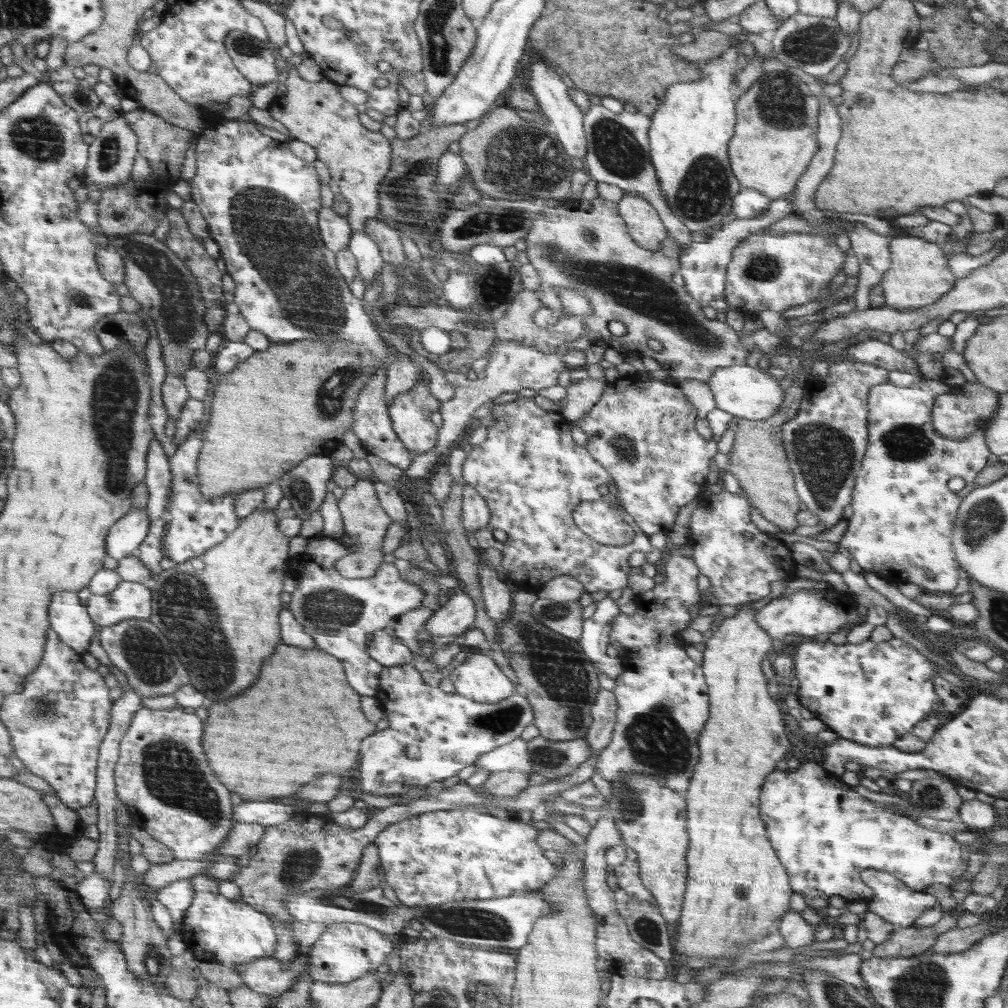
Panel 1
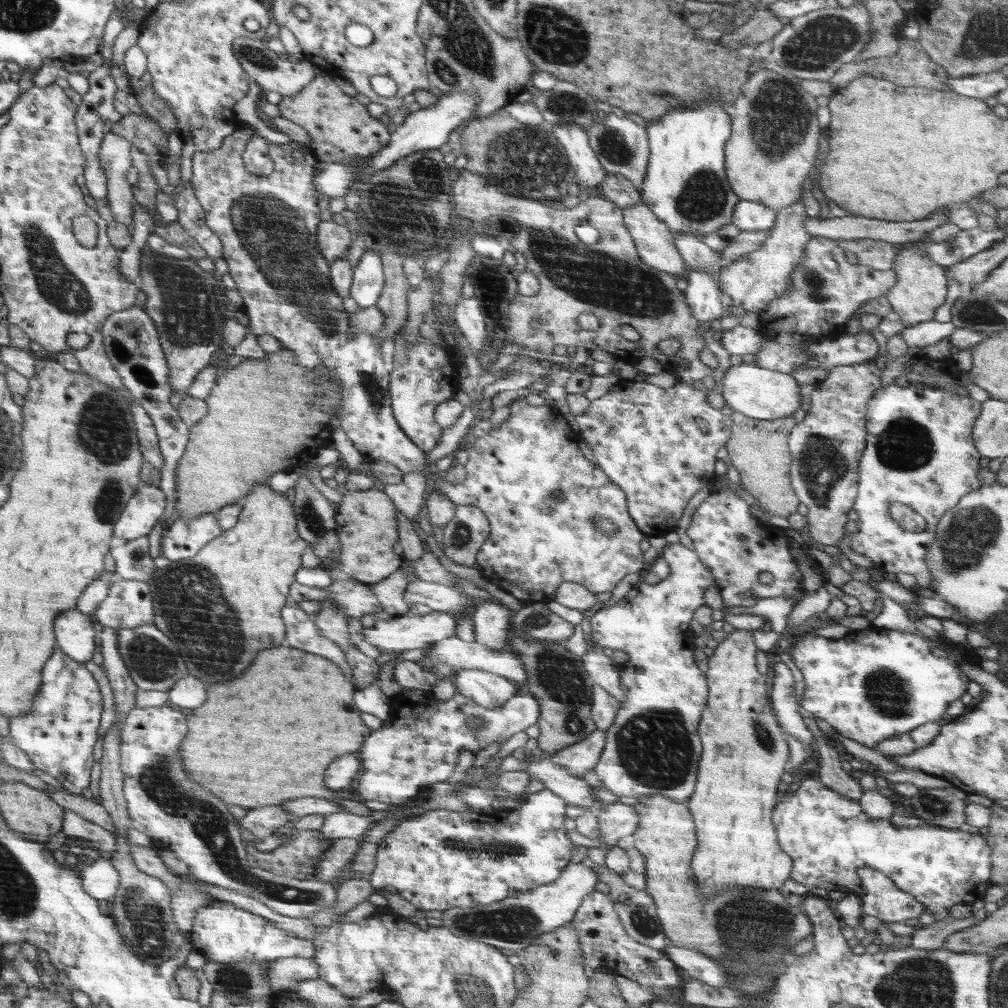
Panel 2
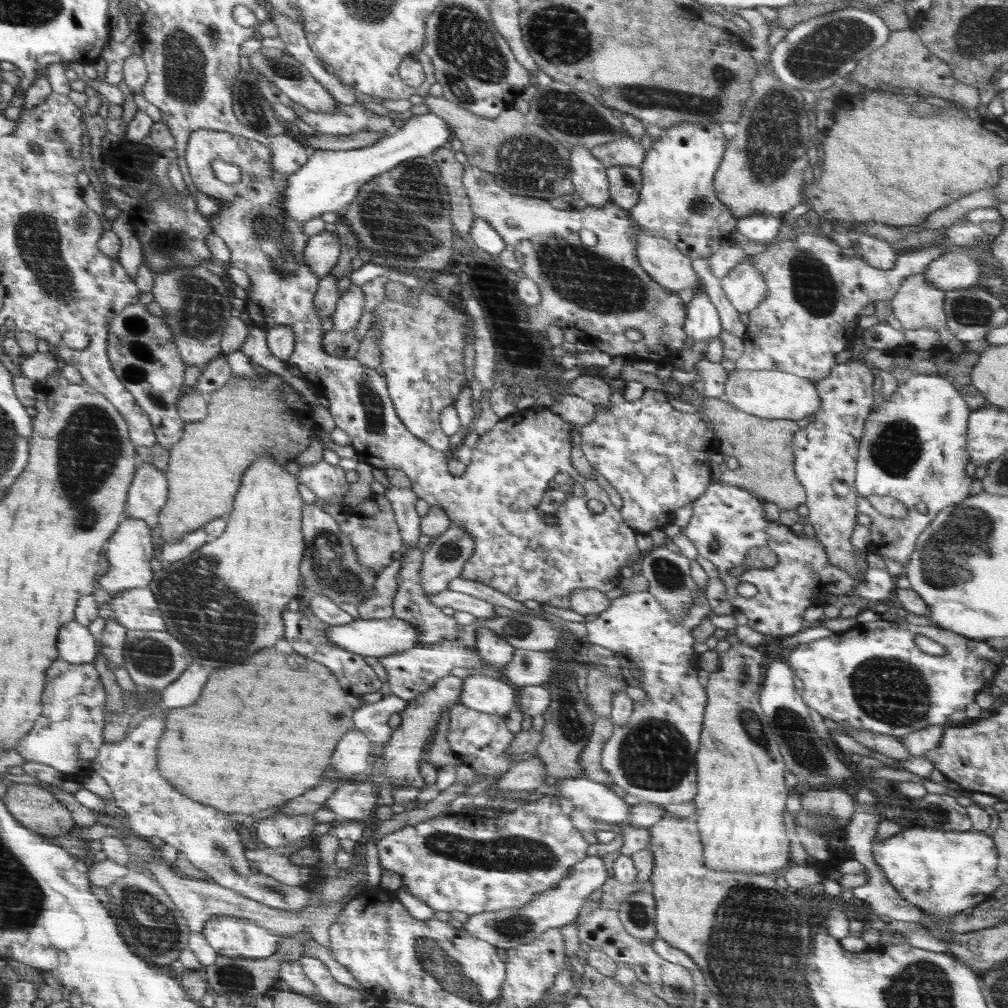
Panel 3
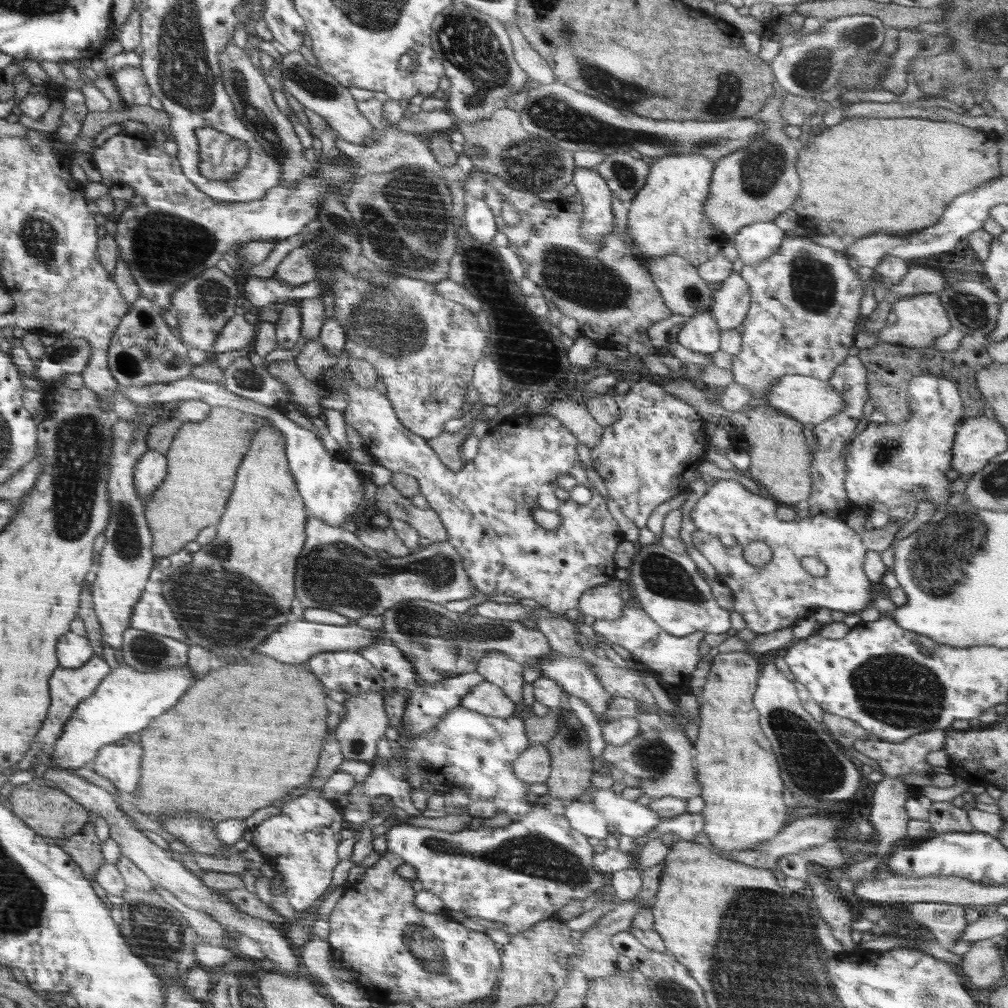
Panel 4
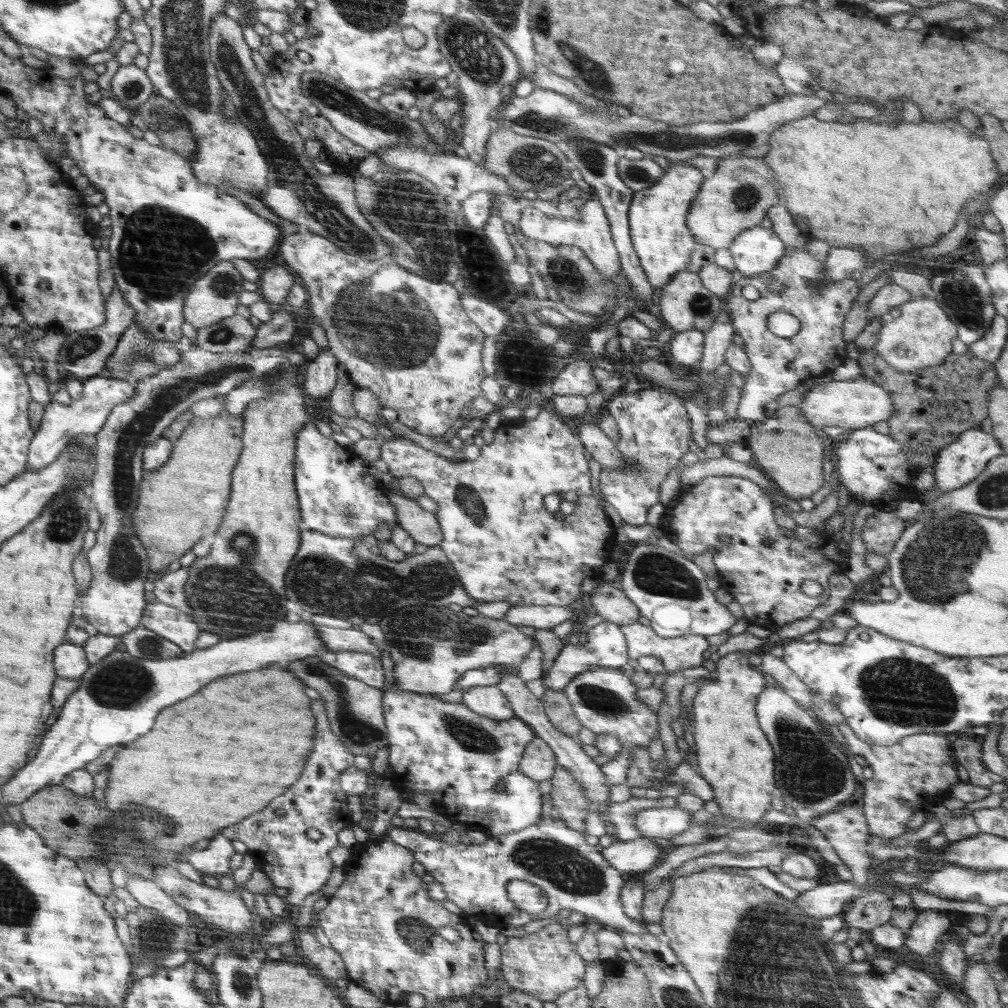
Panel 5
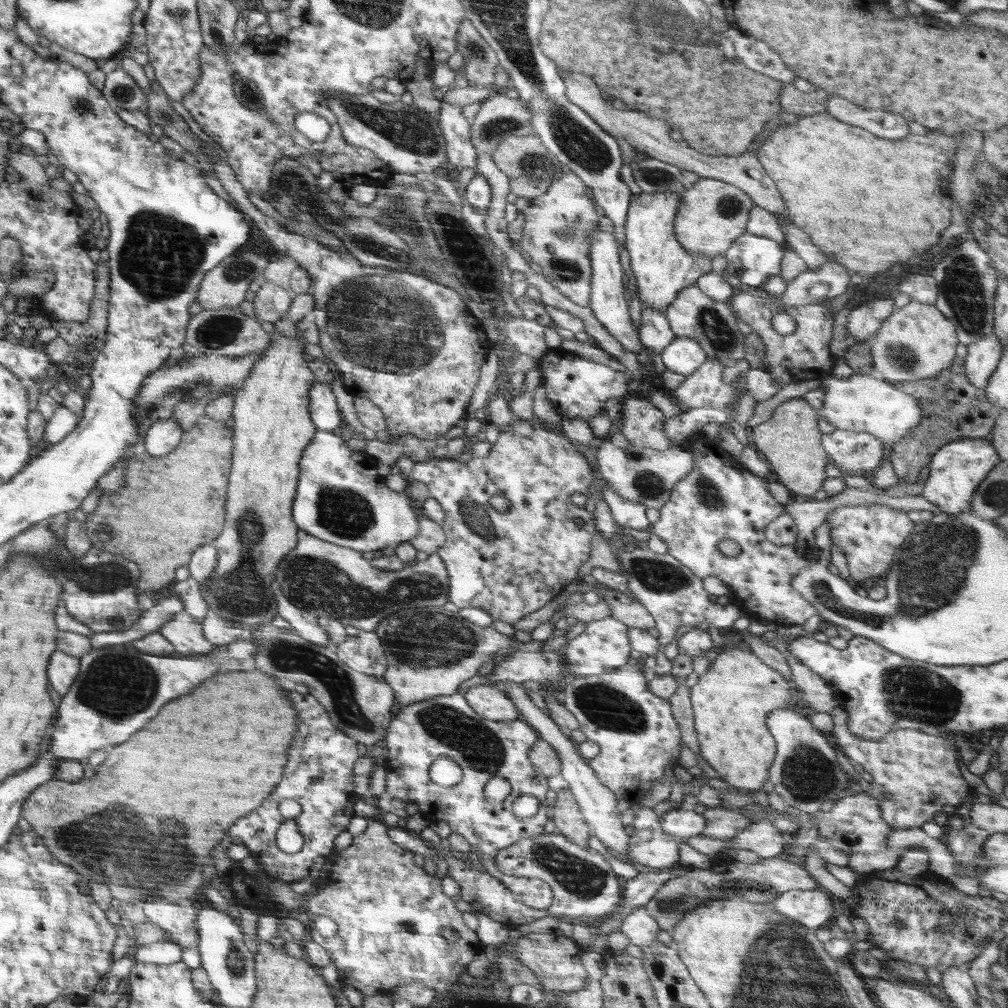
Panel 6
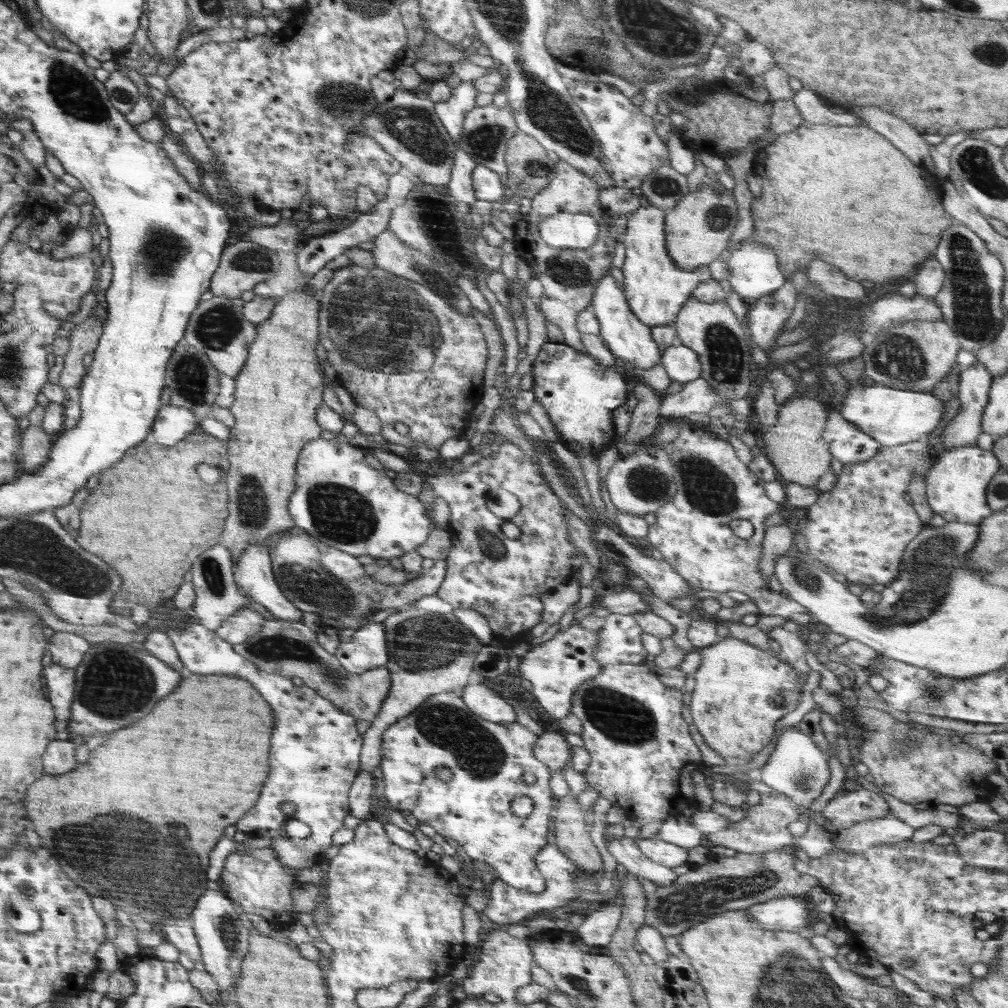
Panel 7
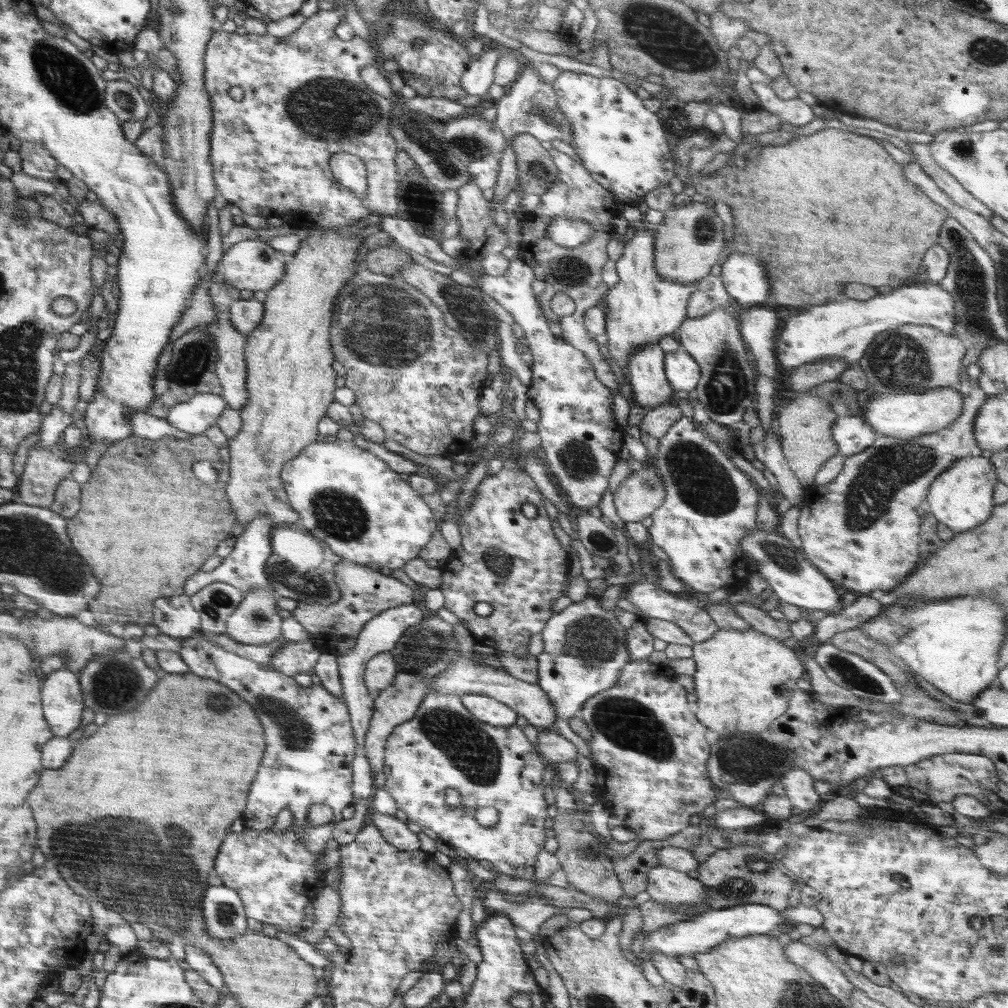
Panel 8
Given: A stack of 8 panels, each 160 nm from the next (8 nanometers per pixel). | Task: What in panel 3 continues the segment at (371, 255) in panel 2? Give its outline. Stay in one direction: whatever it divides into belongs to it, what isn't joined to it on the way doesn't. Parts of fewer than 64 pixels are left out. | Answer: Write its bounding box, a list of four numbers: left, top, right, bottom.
[333,285,364,331]

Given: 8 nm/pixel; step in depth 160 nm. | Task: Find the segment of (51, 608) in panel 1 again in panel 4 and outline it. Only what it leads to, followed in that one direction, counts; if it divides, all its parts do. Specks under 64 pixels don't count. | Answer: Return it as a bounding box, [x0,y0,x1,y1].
[58,631,93,668]

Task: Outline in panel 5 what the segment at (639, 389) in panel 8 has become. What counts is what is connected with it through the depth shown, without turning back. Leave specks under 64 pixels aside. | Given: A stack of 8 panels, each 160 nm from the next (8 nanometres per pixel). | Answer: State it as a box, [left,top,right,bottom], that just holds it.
[519,192,621,279]

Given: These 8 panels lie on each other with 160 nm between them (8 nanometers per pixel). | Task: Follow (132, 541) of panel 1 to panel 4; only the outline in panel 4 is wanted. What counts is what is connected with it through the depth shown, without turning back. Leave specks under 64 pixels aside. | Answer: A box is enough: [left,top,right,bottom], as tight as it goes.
[134,450,168,504]

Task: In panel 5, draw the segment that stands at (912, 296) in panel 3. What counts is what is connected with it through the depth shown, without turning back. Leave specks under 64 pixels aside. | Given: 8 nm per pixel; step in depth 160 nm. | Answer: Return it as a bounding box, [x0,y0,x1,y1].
[873,296,957,372]

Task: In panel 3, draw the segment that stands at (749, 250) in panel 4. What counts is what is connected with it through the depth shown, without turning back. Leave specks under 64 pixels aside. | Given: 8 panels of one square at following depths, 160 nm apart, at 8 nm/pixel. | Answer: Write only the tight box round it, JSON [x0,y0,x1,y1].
[735,213,781,242]

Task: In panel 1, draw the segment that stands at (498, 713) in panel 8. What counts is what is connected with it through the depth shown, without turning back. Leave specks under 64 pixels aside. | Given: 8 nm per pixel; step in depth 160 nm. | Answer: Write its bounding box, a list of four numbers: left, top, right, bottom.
[447,653,514,704]

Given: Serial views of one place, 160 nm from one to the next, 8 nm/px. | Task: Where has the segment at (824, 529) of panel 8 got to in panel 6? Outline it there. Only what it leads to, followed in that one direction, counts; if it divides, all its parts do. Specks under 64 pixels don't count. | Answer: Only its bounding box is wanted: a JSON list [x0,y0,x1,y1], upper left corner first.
[824,332,1003,584]

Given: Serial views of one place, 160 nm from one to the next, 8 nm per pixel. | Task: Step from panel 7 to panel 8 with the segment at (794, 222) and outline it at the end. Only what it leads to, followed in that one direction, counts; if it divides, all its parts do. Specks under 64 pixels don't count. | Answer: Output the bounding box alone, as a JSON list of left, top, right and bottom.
[692,127,949,307]

